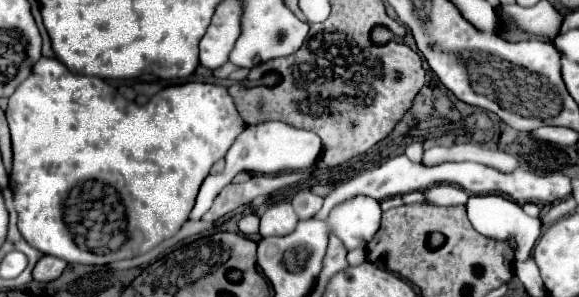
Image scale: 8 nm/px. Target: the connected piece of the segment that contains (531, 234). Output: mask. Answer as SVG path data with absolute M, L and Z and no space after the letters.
M499 194L471 196L467 202L467 216L479 234L495 238L495 240L509 240L509 244L515 248L515 260L527 260L533 246L535 246L535 240L541 234L541 220L539 218L527 216L515 200L503 198Z

